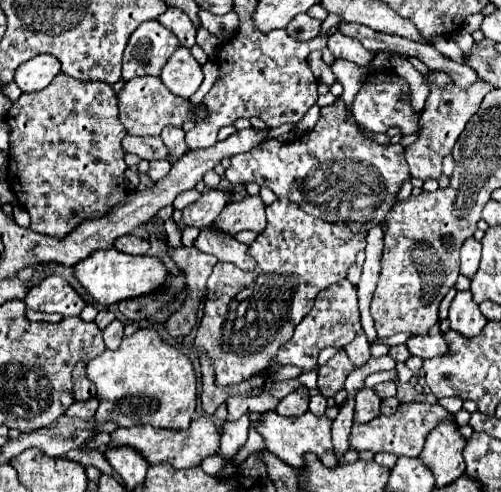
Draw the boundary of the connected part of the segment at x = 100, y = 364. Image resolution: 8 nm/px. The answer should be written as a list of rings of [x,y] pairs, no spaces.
[[[142,328],[132,336],[126,336],[118,350],[106,350],[88,362],[88,380],[96,386],[96,398],[100,406],[96,410],[96,422],[114,422],[120,428],[150,424],[166,430],[184,430],[190,426],[196,410],[196,376],[192,362],[172,344],[164,342],[158,332]]]

